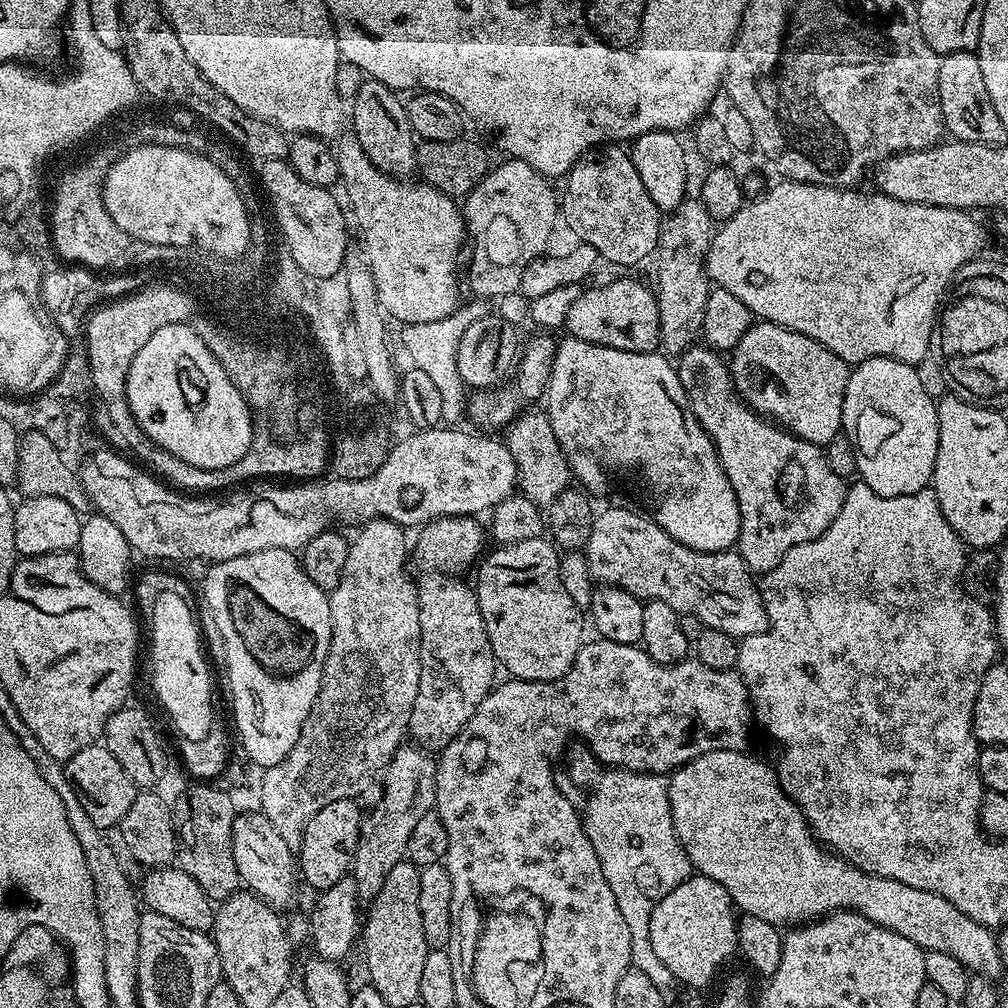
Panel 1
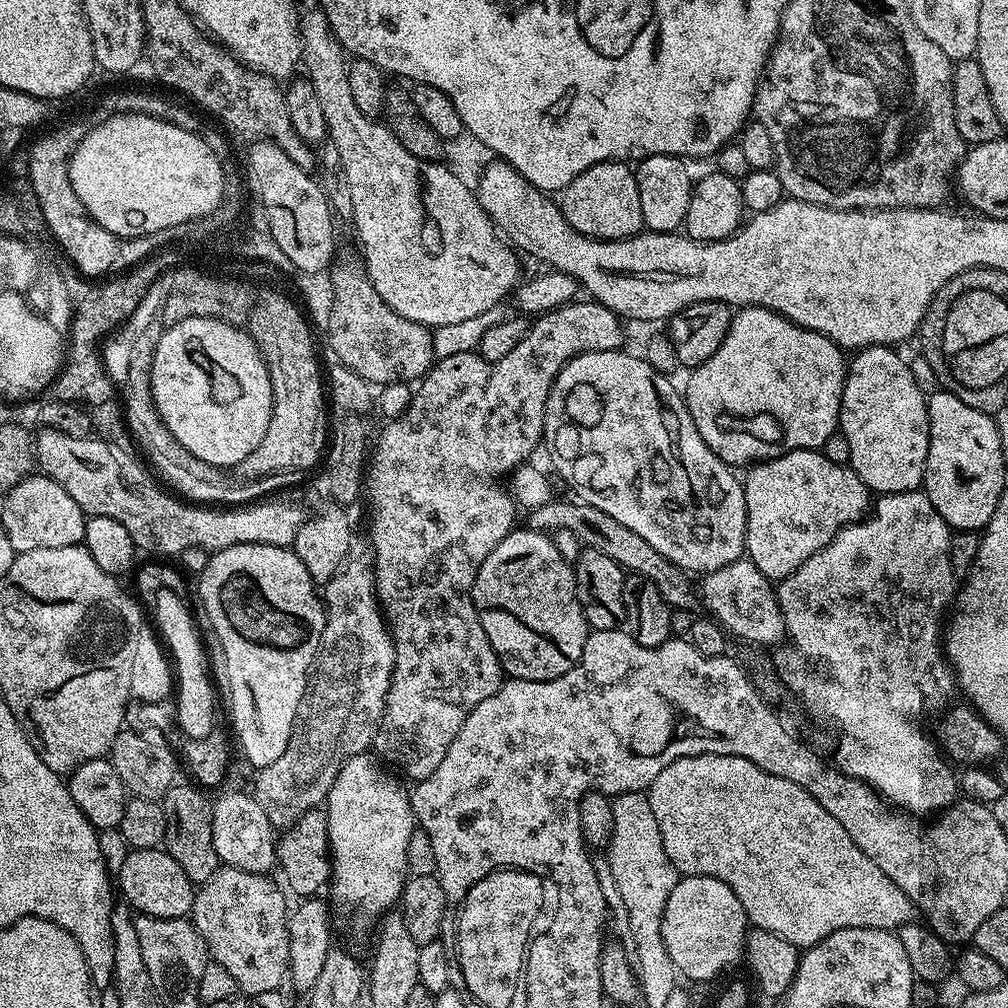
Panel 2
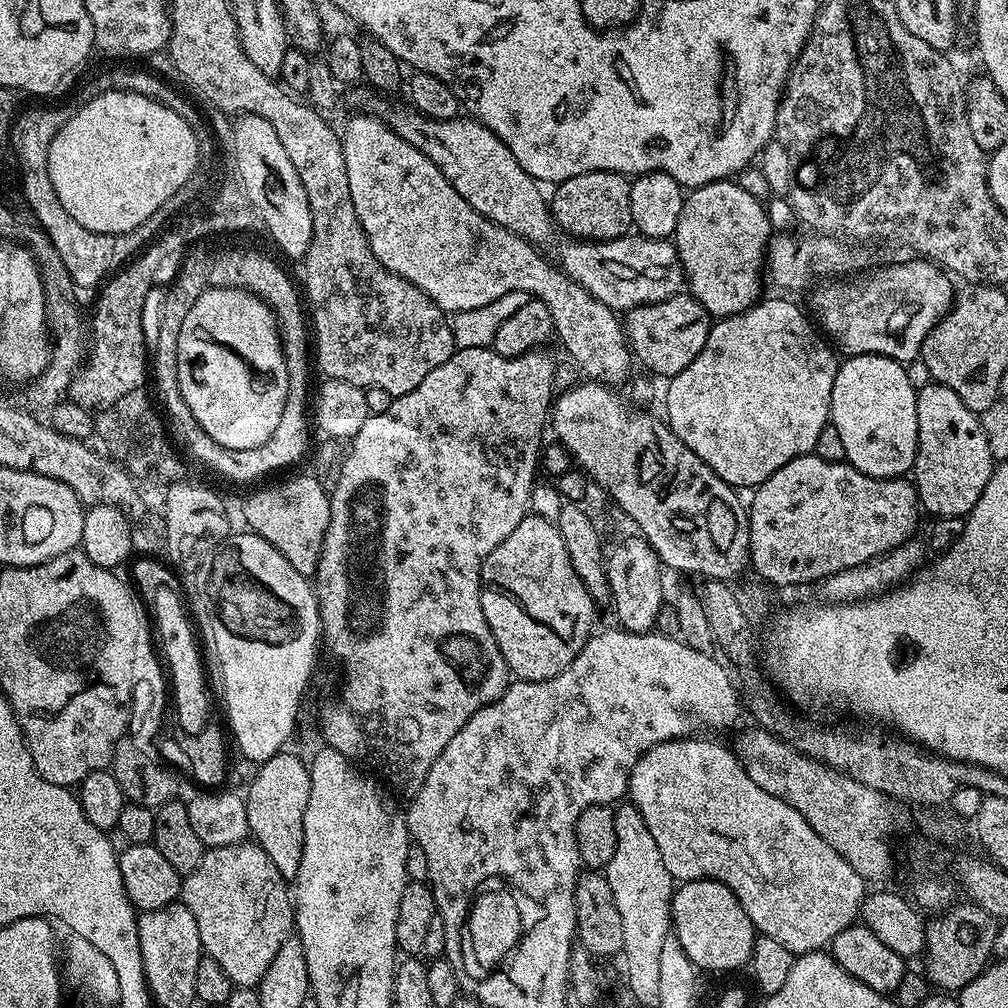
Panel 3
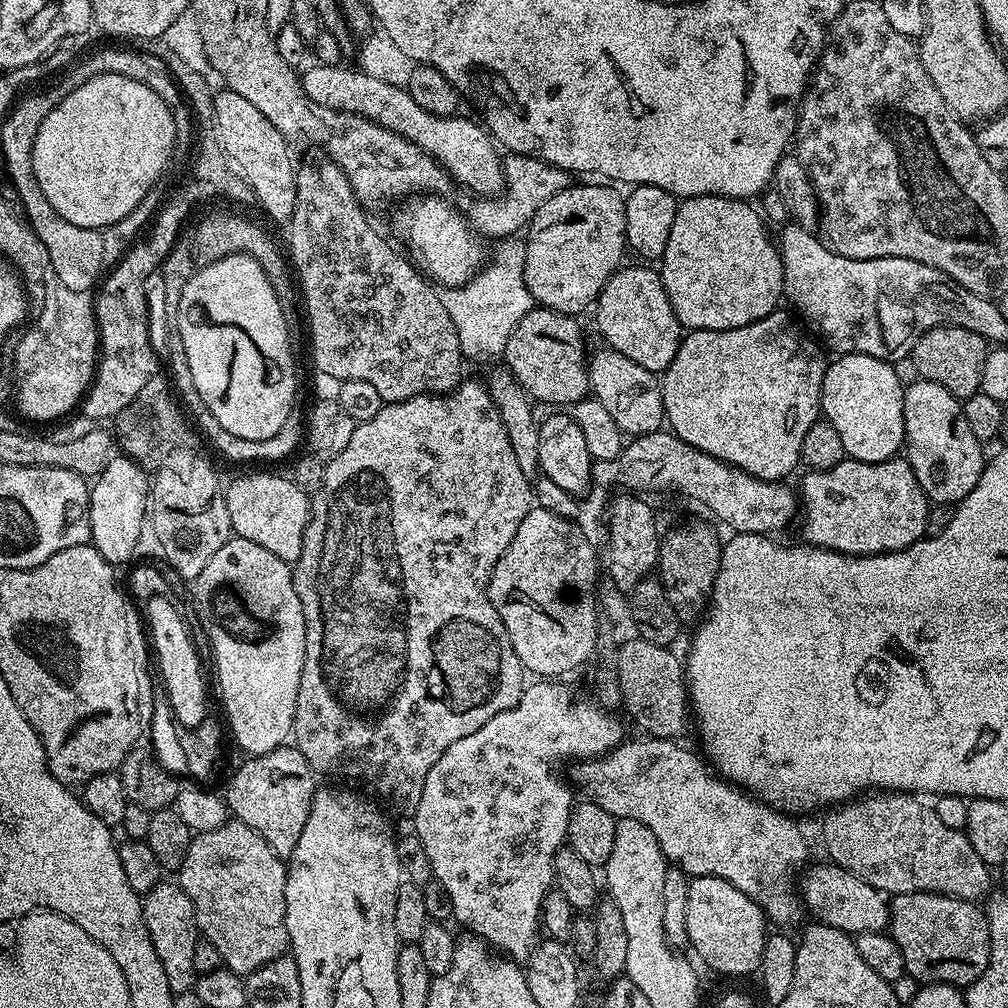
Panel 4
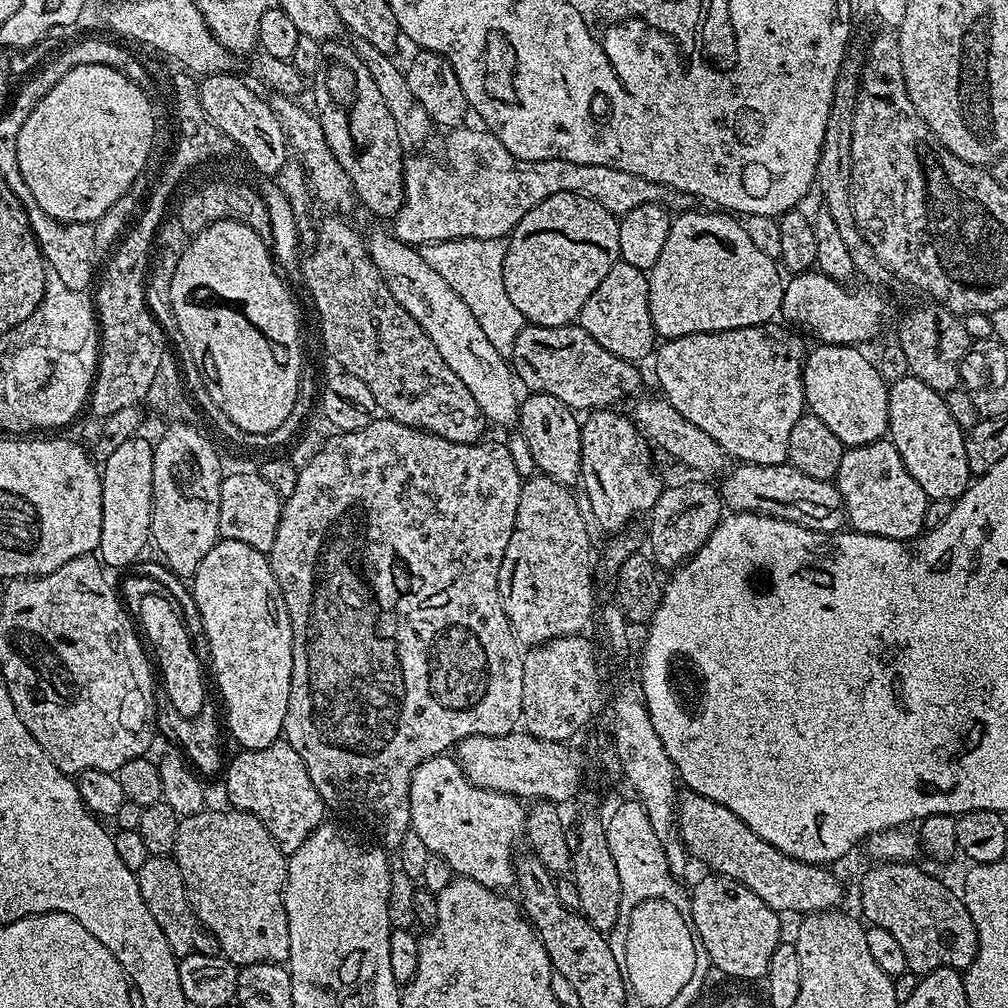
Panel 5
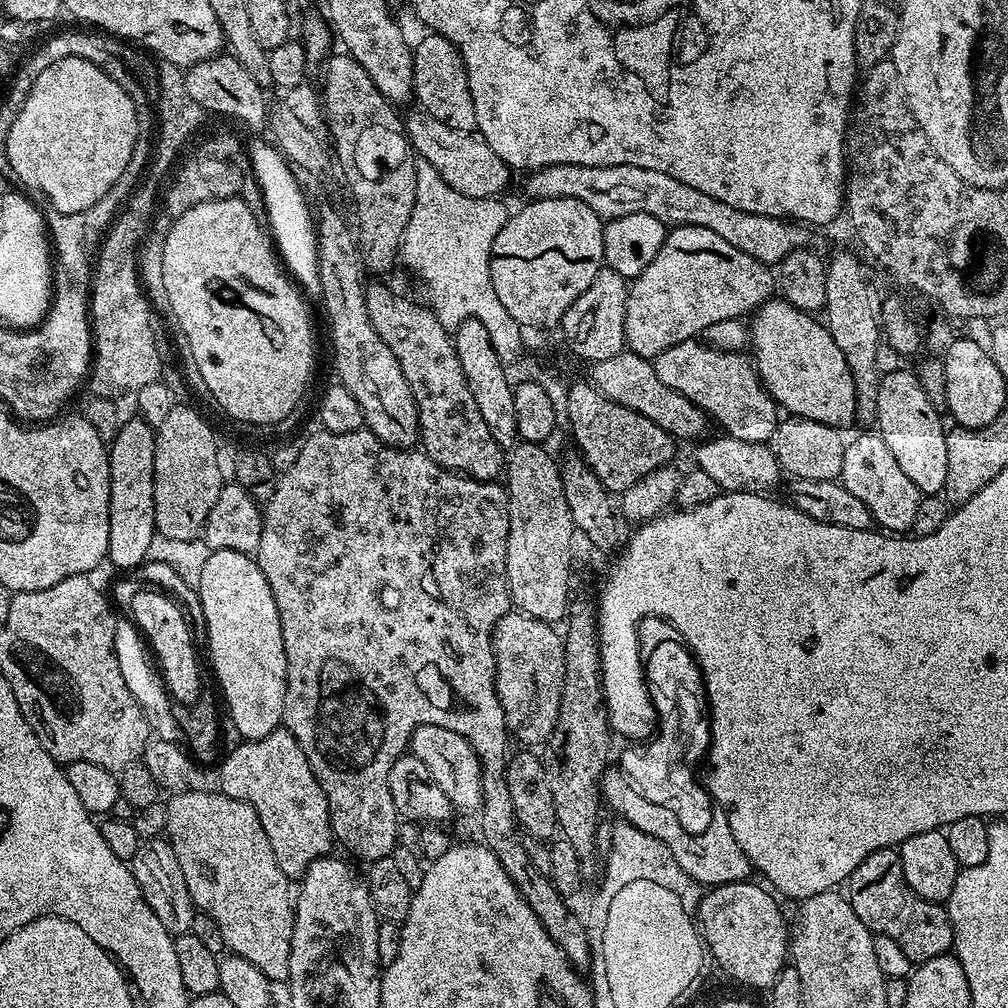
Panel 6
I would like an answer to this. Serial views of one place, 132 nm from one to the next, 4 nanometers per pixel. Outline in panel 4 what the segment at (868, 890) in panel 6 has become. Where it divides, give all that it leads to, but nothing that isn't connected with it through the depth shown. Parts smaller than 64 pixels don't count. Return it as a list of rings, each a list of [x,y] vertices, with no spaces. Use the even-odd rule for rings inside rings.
[[[911,892],[890,900],[890,935],[902,950],[904,970],[924,984],[973,984],[986,970],[992,939],[987,915],[970,900]]]

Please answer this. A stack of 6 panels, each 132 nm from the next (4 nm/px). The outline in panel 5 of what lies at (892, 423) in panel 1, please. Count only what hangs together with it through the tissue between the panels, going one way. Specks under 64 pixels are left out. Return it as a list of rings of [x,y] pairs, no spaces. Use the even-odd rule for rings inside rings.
[[[817,343],[815,345],[816,349],[809,351],[807,353],[804,362],[804,403],[806,405],[807,411],[816,415],[822,420],[838,436],[842,444],[849,448],[857,448],[863,444],[869,444],[875,440],[883,440],[888,436],[888,389],[890,387],[887,380],[882,378],[882,374],[876,368],[875,363],[871,359],[867,360],[863,356],[861,349],[856,346],[849,346],[846,344],[821,344]]]

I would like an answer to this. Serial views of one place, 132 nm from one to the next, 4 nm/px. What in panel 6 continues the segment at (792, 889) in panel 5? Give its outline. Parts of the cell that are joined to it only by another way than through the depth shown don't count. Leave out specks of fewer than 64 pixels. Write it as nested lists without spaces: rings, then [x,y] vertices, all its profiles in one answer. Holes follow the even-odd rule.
[[[605,771],[602,781],[603,803],[607,807],[609,804],[620,815],[623,823],[633,824],[638,830],[658,838],[670,850],[670,854],[674,854],[674,862],[678,862],[678,866],[682,866],[682,870],[686,870],[686,874],[690,874],[690,878],[697,884],[701,886],[734,884],[747,881],[751,877],[748,875],[753,875],[753,866],[734,838],[730,822],[726,822],[724,812],[716,810],[706,832],[695,836],[687,833],[674,812],[668,810],[658,799],[651,801],[644,797],[623,771],[612,771]]]

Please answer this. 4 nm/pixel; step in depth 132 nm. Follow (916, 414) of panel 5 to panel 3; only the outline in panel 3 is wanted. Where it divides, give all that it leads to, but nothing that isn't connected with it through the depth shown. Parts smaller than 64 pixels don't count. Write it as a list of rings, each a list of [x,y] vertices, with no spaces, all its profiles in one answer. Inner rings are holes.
[[[930,382],[916,394],[918,402],[918,450],[914,483],[916,493],[929,517],[942,516],[967,517],[974,510],[978,498],[982,498],[982,490],[986,490],[986,482],[990,482],[990,474],[994,461],[990,454],[990,442],[986,442],[986,434],[980,425],[977,413],[972,412],[950,390],[950,386],[942,386]]]

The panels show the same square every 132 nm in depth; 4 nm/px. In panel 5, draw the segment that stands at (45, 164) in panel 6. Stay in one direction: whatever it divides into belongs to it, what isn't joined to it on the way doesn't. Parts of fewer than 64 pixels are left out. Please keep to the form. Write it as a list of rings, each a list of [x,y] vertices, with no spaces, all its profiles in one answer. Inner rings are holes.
[[[97,64],[74,66],[74,70],[62,74],[62,79],[51,88],[50,94],[46,94],[46,98],[42,98],[38,102],[38,106],[34,106],[30,118],[26,118],[22,130],[18,133],[18,170],[22,170],[22,178],[26,181],[26,186],[30,186],[34,199],[38,202],[38,206],[42,206],[42,210],[46,210],[46,214],[66,222],[87,222],[90,218],[98,220],[102,218],[102,214],[105,214],[106,210],[110,210],[114,206],[118,198],[122,198],[131,190],[135,179],[145,171],[148,155],[152,152],[152,143],[156,140],[156,112],[152,109],[151,98],[144,91],[145,89],[141,85],[130,82],[130,78],[126,78],[121,72],[110,66],[98,66]]]

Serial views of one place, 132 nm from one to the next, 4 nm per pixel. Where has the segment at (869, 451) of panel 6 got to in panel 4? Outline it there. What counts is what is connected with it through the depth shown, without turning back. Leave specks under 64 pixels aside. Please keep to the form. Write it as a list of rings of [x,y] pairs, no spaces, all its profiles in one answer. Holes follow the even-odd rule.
[[[845,458],[838,462],[833,469],[826,469],[820,472],[808,470],[804,473],[806,473],[804,481],[801,482],[800,488],[798,487],[798,500],[802,505],[802,520],[804,516],[803,539],[807,543],[814,544],[818,548],[829,548],[835,552],[844,552],[847,556],[877,556],[883,552],[897,552],[903,548],[908,548],[915,540],[925,539],[924,527],[926,526],[930,501],[928,495],[922,490],[918,478],[914,478],[914,470],[907,458],[893,458],[886,462],[858,462],[851,458]]]

